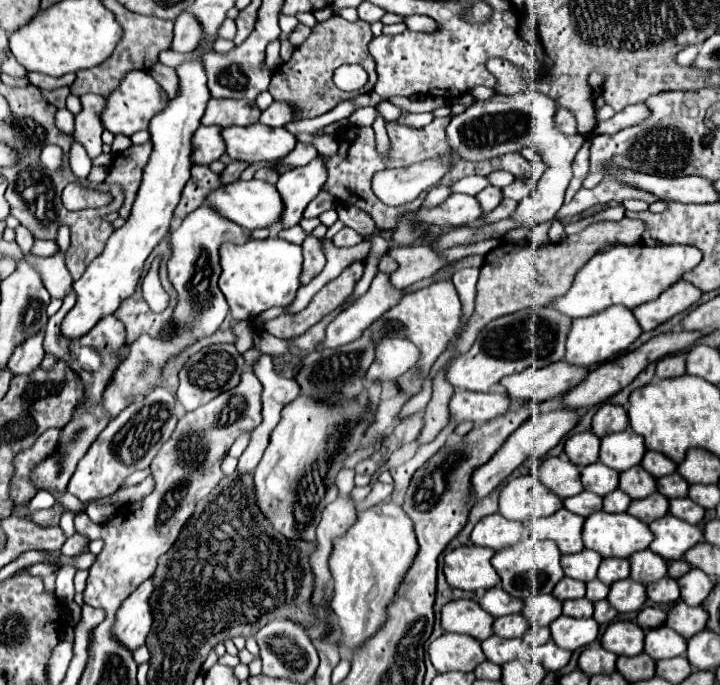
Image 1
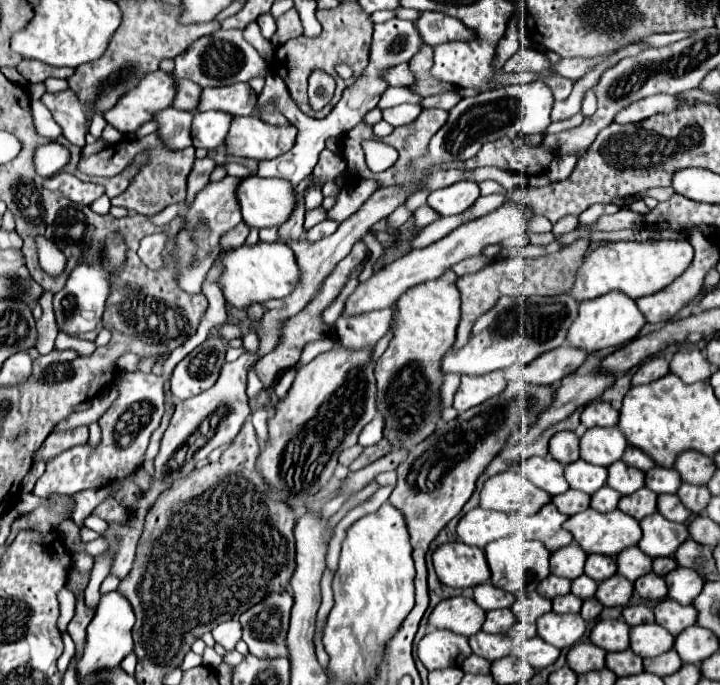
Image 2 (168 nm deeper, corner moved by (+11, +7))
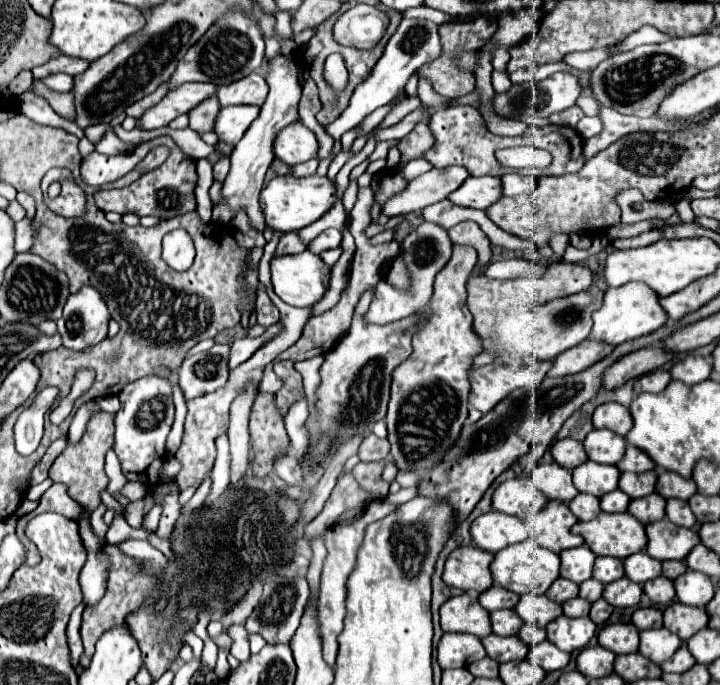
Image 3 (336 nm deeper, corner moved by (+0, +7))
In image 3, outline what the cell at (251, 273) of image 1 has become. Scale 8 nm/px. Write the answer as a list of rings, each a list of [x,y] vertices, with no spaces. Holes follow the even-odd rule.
[[[308,249],[298,255],[272,259],[274,293],[288,305],[310,307],[318,303],[330,285],[330,267]]]

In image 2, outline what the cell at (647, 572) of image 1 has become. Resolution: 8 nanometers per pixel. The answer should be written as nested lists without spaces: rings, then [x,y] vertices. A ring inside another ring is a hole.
[[[639,547],[623,549],[617,555],[617,571],[629,581],[635,581],[651,571],[651,557],[647,557]]]

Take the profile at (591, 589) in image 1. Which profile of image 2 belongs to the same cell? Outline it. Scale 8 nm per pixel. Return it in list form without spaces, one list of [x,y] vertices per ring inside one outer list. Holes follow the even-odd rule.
[[[587,575],[577,577],[577,579],[573,581],[573,585],[571,585],[571,593],[577,595],[577,597],[581,597],[581,599],[593,597],[595,591],[597,591],[597,581],[593,581],[593,579],[587,577]]]

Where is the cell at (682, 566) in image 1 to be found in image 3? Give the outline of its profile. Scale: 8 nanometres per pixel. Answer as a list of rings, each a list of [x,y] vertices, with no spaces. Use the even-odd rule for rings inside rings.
[[[664,561],[662,563],[662,569],[664,569],[664,577],[668,577],[672,581],[676,577],[680,577],[684,571],[688,571],[688,567],[686,567],[684,561]]]

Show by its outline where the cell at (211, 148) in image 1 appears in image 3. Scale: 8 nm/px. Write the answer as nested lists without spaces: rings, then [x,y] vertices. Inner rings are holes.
[[[234,105],[220,109],[220,115],[216,119],[216,135],[220,141],[226,141],[230,145],[236,145],[250,123],[258,117],[260,107],[248,107],[248,105]]]

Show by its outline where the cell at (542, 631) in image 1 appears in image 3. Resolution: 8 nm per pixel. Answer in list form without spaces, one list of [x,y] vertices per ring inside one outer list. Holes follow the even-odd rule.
[[[524,623],[522,625],[522,629],[520,629],[520,639],[526,643],[526,645],[536,645],[536,643],[540,643],[540,641],[544,641],[546,639],[546,627],[536,627],[536,625],[531,623]]]

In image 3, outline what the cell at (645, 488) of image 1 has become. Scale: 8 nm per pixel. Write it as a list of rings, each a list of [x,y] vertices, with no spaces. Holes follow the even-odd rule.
[[[646,471],[646,473],[624,472],[620,475],[618,487],[630,497],[630,499],[640,499],[650,493],[654,493],[658,473],[656,471]]]

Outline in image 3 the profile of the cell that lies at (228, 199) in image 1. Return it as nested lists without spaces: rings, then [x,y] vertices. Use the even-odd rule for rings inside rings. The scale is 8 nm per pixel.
[[[310,175],[310,177],[274,177],[260,193],[260,207],[266,215],[266,225],[278,231],[300,231],[302,227],[318,221],[332,205],[338,201],[336,185],[328,177]]]

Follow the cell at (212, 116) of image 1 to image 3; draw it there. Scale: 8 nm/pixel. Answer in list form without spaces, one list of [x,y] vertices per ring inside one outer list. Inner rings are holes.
[[[256,71],[236,83],[218,87],[218,93],[216,93],[222,107],[226,105],[258,105],[260,107],[266,101],[266,95],[268,95],[268,85],[264,77]]]

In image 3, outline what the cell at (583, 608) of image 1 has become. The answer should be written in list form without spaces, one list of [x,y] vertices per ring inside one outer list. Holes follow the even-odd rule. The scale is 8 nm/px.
[[[576,597],[576,599],[566,601],[566,603],[562,605],[562,609],[564,609],[564,615],[566,615],[566,617],[584,617],[584,615],[588,615],[588,611],[590,611],[590,601]]]

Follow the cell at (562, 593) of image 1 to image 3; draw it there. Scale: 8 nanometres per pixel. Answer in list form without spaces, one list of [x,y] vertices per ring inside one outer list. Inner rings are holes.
[[[560,577],[560,579],[556,579],[556,583],[552,583],[552,587],[546,591],[546,597],[552,599],[552,601],[556,601],[556,603],[564,603],[564,601],[568,601],[568,599],[578,597],[578,585],[572,583],[572,581],[568,581],[568,579],[564,579],[564,577]]]

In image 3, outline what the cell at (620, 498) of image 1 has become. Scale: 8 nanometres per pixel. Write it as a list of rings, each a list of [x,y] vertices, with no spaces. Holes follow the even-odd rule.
[[[620,489],[610,491],[608,495],[600,497],[600,507],[606,513],[624,513],[628,503],[630,503],[630,497],[624,495],[624,491],[620,491]]]

